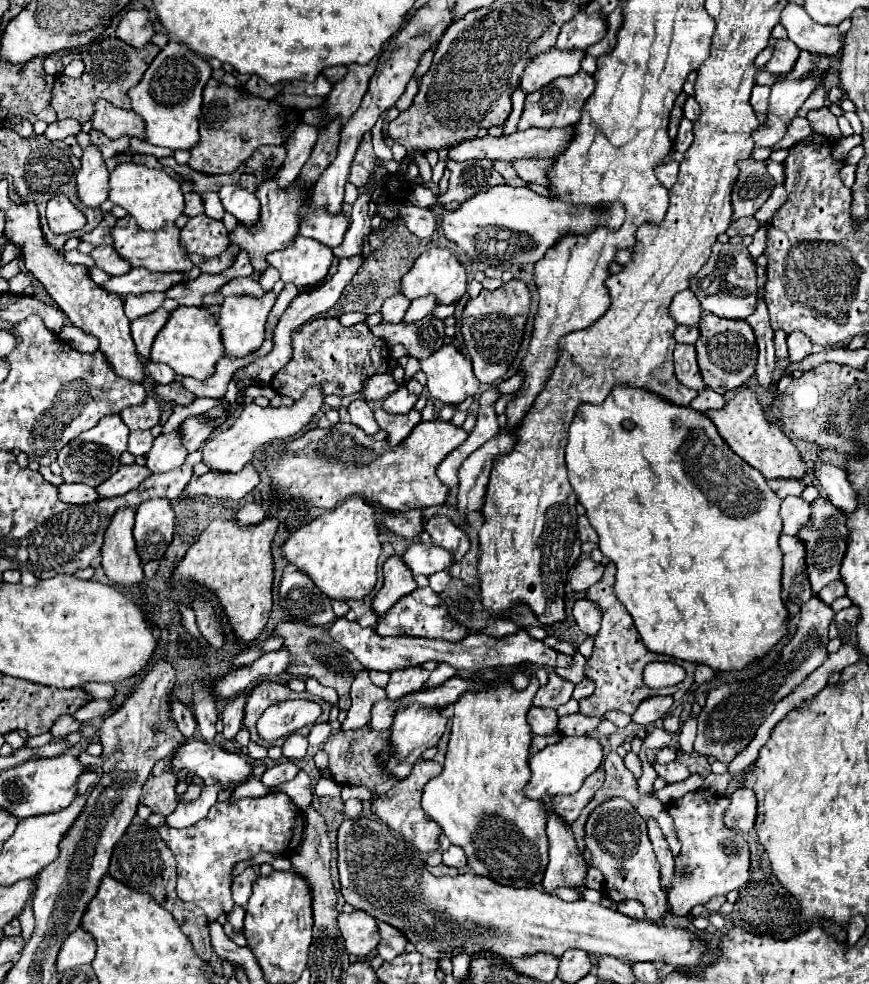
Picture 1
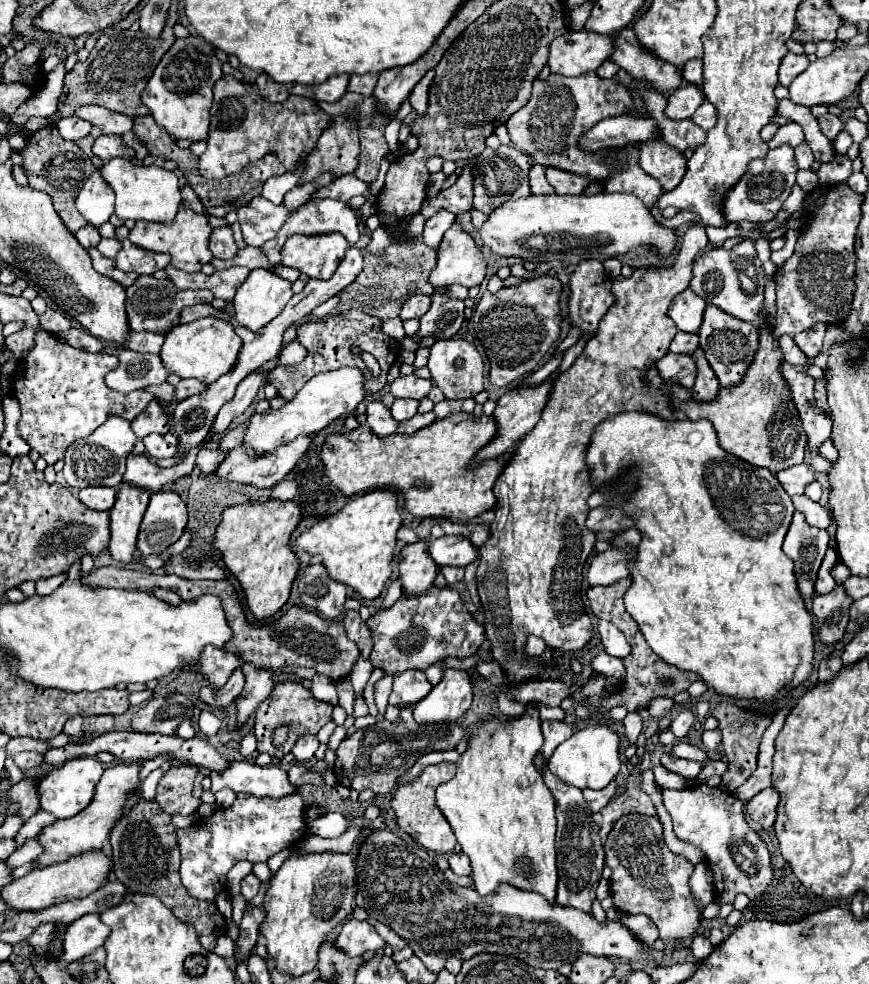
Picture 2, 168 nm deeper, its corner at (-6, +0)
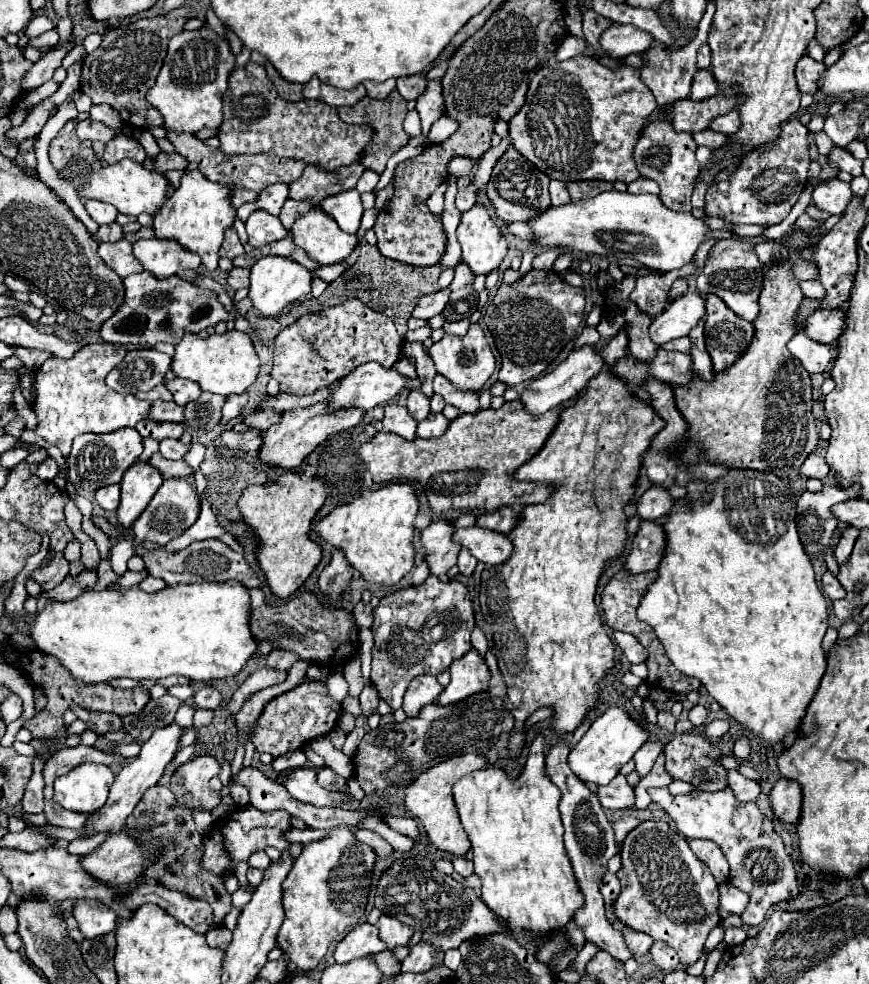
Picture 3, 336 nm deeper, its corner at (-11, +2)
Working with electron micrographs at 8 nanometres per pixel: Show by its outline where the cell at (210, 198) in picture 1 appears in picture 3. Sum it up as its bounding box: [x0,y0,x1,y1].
[238,183,288,221]

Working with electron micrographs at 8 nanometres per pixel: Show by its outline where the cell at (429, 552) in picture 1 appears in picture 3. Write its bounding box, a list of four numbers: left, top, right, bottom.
[454,527,512,565]

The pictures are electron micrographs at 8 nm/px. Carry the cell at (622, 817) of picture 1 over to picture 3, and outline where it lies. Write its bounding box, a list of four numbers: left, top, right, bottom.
[614,821,722,967]

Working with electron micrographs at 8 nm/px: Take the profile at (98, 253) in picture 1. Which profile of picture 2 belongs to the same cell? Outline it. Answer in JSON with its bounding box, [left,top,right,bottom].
[115,239,169,275]

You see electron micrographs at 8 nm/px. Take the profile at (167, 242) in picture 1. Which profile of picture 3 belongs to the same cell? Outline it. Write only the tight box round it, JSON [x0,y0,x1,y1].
[154,169,236,271]

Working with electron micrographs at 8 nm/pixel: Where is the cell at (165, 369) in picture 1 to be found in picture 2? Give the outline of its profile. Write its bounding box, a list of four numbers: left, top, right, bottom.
[105,349,169,393]

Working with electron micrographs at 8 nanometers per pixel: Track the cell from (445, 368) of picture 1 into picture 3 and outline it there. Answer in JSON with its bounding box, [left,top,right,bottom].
[430,323,496,391]

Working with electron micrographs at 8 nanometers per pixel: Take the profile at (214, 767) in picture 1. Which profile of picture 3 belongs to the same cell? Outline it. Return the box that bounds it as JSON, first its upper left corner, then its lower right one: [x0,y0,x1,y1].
[284,769,348,807]

